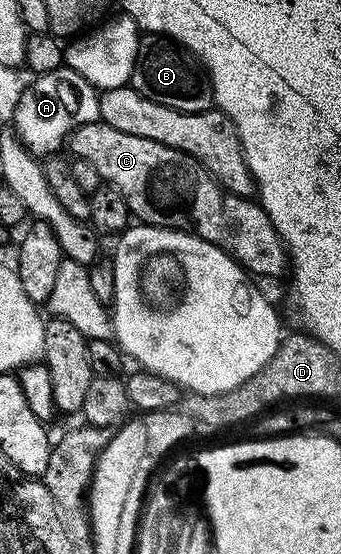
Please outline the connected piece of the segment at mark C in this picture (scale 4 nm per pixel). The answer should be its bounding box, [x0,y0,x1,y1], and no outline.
[68,120,290,278]

